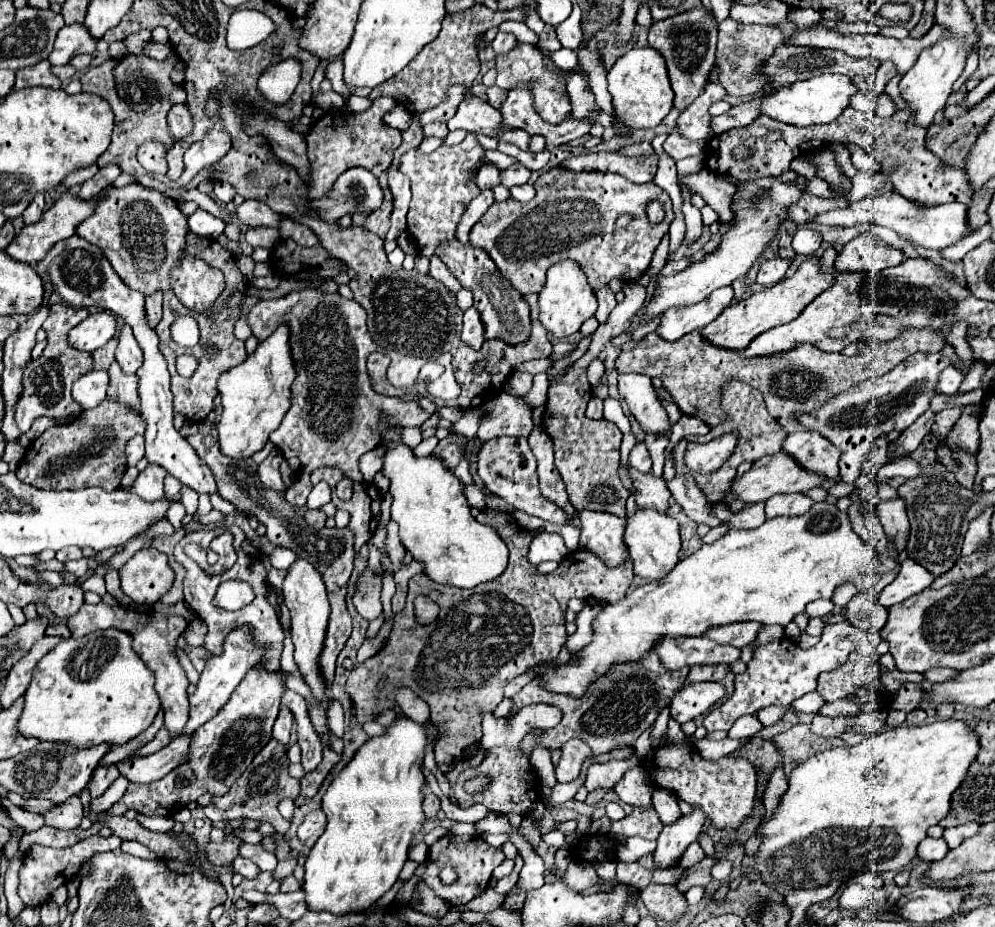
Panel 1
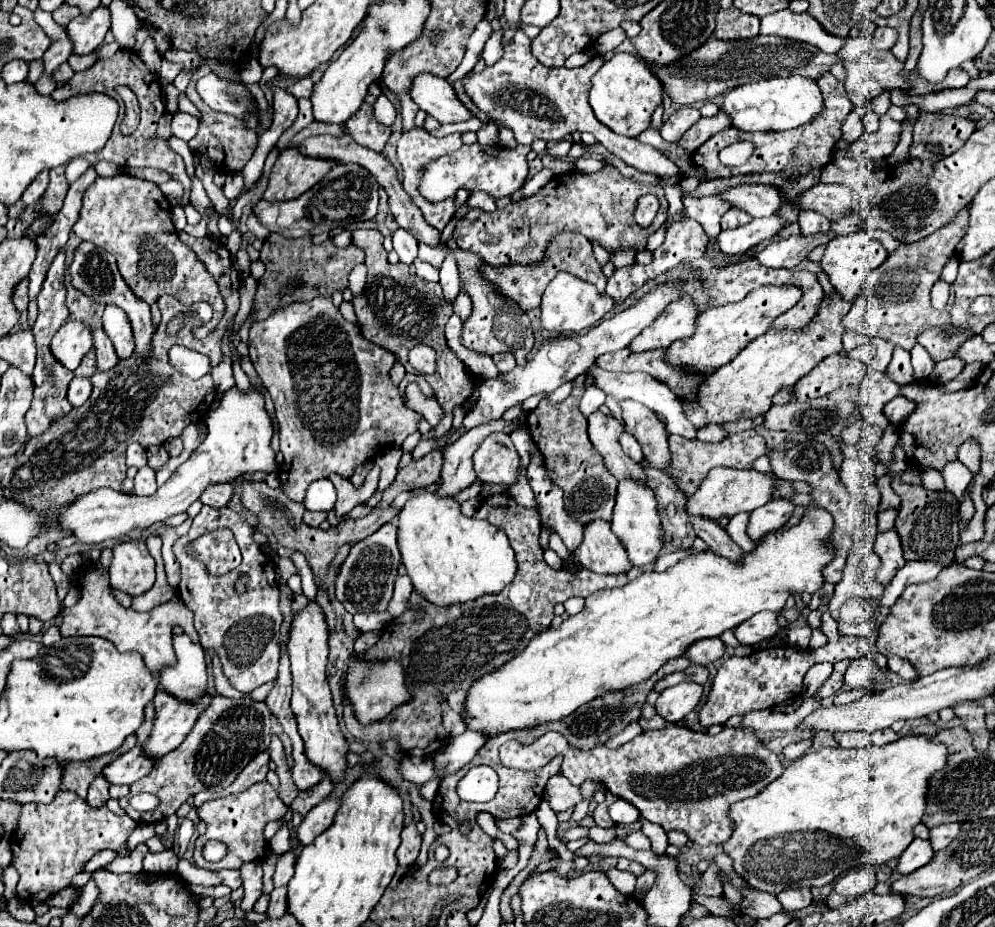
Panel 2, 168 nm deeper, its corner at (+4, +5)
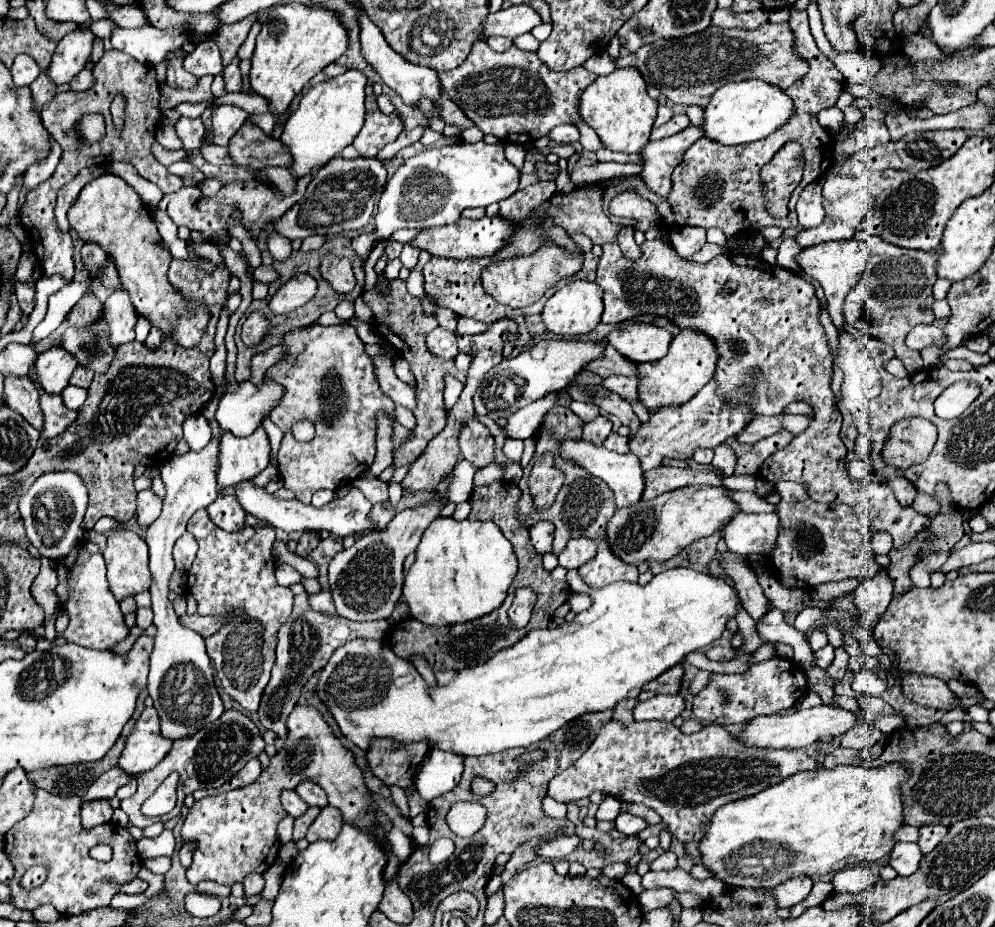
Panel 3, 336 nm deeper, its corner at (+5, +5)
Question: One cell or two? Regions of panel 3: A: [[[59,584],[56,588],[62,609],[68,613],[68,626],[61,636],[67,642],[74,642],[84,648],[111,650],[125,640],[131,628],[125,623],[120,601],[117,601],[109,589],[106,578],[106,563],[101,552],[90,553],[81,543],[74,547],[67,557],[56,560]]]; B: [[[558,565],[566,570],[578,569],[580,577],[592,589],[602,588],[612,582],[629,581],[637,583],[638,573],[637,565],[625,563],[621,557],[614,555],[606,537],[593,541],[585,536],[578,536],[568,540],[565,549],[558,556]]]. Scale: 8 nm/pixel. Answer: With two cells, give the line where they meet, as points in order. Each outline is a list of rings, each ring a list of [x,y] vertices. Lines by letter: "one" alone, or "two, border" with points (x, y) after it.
A: one
B: two, border (596, 541), (595, 554), (577, 568)

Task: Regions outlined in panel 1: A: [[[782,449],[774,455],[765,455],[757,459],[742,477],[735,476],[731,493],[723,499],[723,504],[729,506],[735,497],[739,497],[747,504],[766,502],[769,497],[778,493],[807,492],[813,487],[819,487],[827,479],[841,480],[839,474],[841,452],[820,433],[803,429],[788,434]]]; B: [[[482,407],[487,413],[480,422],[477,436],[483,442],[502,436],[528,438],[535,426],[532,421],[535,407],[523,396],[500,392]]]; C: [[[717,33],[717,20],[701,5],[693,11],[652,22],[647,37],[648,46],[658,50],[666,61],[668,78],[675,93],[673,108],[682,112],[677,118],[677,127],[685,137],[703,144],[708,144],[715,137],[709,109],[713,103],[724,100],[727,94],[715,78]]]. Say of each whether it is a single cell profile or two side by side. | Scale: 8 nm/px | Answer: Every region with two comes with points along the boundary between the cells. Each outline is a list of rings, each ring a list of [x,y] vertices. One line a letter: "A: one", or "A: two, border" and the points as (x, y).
A: two, border (783, 450), (806, 468), (822, 473), (827, 478)
B: one
C: two, border (714, 78), (699, 95), (683, 112)

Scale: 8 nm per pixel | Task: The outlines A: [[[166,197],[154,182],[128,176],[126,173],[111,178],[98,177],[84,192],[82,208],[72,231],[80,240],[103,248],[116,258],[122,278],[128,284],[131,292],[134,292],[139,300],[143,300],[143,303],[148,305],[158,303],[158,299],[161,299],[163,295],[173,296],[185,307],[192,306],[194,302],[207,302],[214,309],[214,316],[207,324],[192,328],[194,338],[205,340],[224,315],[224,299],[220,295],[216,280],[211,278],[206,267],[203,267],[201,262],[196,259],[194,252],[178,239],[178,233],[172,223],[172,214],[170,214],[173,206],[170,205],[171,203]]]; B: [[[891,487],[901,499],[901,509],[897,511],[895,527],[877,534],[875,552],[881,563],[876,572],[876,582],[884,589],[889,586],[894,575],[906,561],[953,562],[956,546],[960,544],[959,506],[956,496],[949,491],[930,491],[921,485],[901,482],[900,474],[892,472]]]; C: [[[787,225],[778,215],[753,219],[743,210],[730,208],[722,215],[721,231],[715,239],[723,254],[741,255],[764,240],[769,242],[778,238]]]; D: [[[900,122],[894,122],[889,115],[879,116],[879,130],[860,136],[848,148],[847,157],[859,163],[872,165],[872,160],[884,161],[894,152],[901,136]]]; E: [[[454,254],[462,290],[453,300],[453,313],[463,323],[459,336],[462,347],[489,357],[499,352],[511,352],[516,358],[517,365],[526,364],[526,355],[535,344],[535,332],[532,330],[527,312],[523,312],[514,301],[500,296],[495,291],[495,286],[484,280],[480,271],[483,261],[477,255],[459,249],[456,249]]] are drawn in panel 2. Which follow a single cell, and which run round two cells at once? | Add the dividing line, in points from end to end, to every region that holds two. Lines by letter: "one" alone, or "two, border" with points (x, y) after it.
A: one
B: two, border (895, 527), (894, 530), (901, 545), (902, 556), (906, 560)
C: two, border (753, 219), (744, 225), (721, 229)
D: one
E: two, border (462, 290), (472, 302), (471, 313), (465, 323)

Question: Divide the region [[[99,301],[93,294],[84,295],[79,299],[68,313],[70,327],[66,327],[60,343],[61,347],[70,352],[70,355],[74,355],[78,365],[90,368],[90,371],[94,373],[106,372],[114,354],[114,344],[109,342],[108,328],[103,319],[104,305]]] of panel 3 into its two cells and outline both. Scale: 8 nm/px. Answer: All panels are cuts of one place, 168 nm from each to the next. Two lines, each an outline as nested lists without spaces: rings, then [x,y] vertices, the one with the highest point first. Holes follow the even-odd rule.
[[[93,294],[84,295],[68,313],[68,323],[73,327],[92,327],[104,317],[104,305]]]
[[[104,319],[92,327],[66,327],[60,346],[94,373],[106,372],[112,363],[114,344],[109,342]]]

